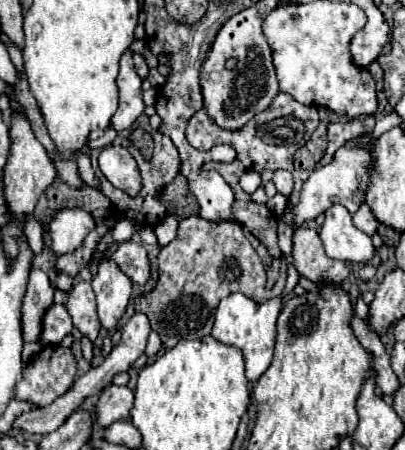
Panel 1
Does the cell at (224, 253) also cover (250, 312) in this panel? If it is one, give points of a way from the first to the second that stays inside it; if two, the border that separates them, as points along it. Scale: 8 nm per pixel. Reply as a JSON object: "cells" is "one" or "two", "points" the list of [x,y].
{"cells":"two","points":[[211,335],[217,308],[221,300],[229,294],[241,292],[247,298],[251,298],[253,302],[259,304],[268,302],[271,296]]}

